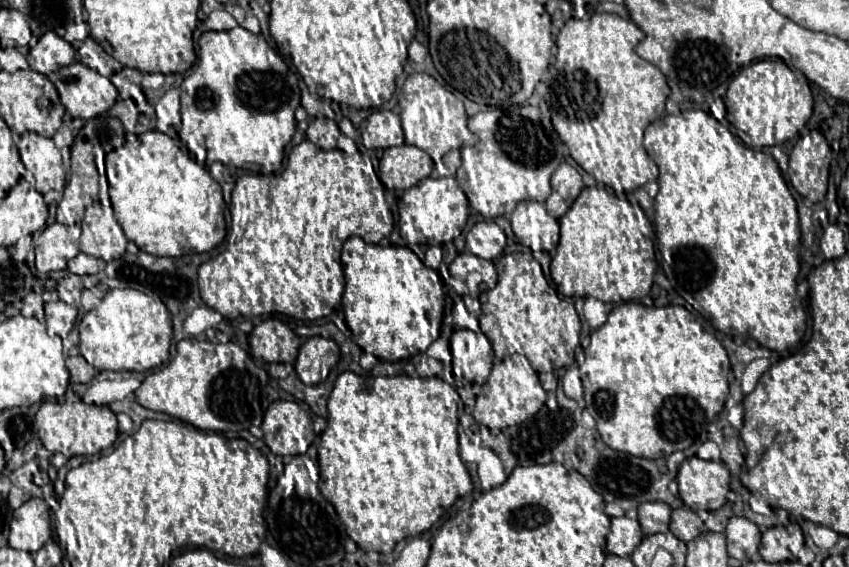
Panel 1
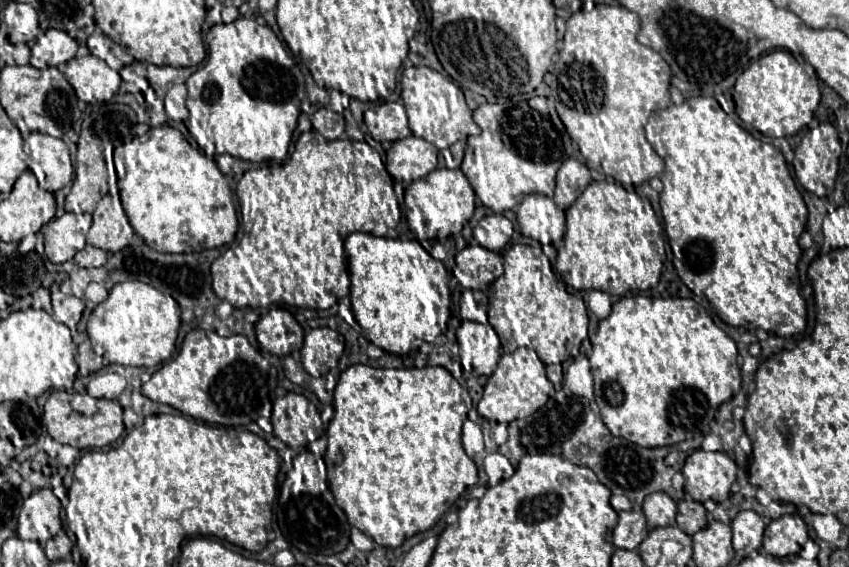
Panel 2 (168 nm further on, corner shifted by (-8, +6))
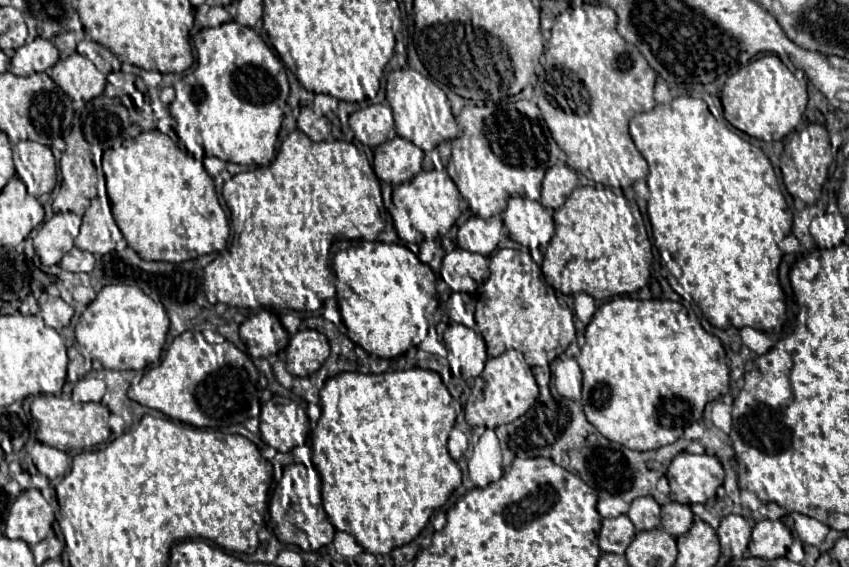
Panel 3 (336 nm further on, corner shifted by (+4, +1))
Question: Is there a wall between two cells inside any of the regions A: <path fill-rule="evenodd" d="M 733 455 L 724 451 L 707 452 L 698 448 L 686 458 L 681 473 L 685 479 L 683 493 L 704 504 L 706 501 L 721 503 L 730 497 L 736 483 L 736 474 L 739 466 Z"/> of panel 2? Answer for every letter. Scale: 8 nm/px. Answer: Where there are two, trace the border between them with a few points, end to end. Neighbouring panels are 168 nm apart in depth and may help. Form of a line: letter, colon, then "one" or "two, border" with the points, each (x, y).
A: one

